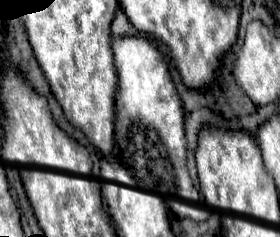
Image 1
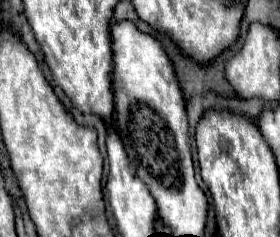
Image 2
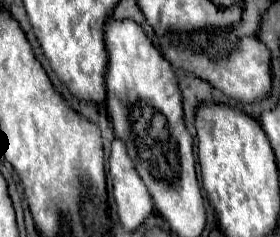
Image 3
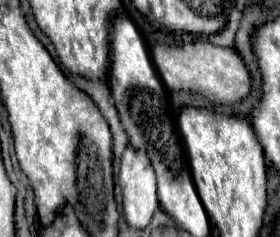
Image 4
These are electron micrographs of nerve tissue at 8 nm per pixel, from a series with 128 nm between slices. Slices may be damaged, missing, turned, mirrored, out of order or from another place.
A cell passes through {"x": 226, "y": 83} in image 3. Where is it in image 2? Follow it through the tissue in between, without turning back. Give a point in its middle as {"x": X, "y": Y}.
{"x": 257, "y": 72}

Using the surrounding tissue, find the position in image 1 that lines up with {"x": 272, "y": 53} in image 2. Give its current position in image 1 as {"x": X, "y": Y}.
{"x": 269, "y": 64}

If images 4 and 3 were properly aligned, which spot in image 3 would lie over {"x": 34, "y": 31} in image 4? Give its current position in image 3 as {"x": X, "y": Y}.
{"x": 27, "y": 34}

